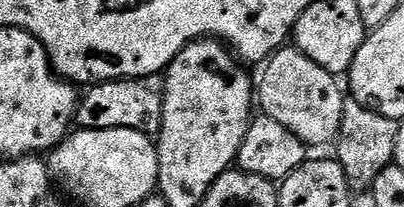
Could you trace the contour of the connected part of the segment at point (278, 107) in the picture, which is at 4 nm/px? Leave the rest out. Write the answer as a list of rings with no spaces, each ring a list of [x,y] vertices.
[[[293,45],[275,51],[261,71],[262,80],[259,78],[256,83],[256,103],[259,108],[262,106],[261,114],[272,117],[272,121],[280,121],[280,125],[284,125],[284,129],[292,132],[307,148],[322,147],[337,140],[346,99],[335,76]]]

